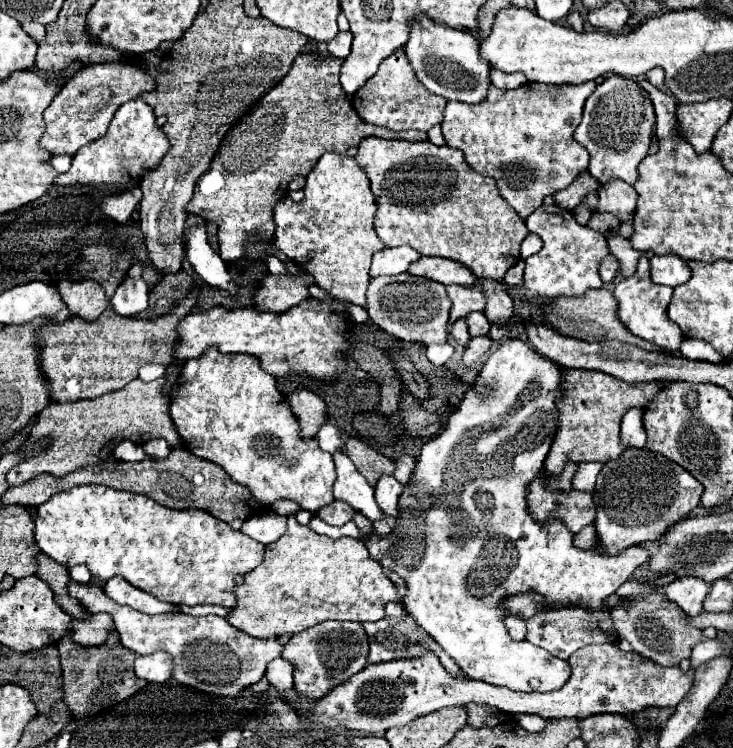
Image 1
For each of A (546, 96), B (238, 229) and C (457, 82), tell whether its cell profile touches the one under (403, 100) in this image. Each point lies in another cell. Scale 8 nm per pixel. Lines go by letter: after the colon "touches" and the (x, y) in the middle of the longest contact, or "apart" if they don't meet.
A: touches (443, 112)
B: touches (380, 125)
C: touches (418, 79)

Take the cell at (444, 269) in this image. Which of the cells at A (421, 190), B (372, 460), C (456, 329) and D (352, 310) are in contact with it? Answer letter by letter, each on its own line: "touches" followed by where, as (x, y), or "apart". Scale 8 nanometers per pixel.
A: touches (453, 261)
B: apart
C: apart
D: apart

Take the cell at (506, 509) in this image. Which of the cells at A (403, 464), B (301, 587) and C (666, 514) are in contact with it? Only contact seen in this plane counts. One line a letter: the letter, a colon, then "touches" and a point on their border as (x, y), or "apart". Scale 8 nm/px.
A: touches (411, 473)
B: touches (352, 538)
C: touches (617, 552)

